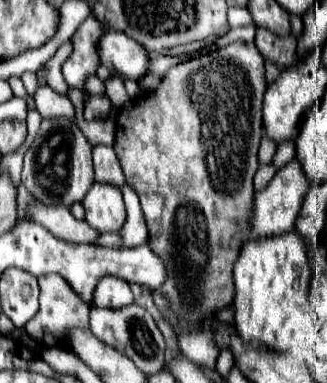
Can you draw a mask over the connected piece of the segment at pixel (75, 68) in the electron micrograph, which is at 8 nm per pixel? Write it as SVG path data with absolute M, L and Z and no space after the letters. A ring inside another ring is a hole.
M86 19L74 33L74 51L68 61L62 63L62 75L70 87L82 89L86 75L96 73L96 67L100 65L96 43L102 33L104 29L96 19Z

